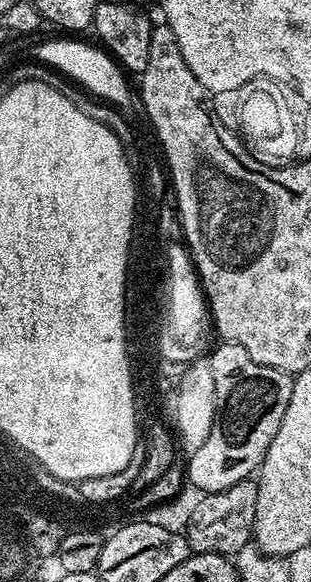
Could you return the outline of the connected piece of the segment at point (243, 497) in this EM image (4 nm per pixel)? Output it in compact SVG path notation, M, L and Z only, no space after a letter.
M254 478L237 481L224 491L204 494L203 499L191 511L187 519L185 534L192 552L204 555L226 555L234 557L246 543L252 542L254 518L256 516L258 485Z

